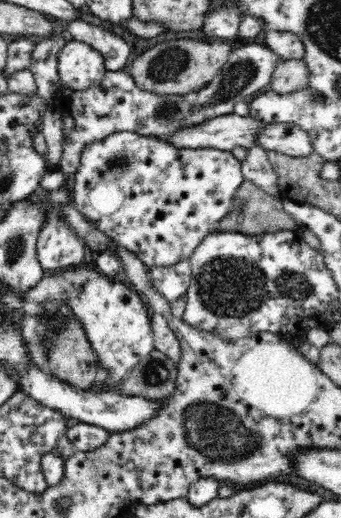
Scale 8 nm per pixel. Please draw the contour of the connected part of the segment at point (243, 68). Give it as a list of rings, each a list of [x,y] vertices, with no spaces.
[[[258,43],[242,44],[237,48],[234,47],[229,60],[224,64],[219,73],[206,86],[200,90],[184,94],[156,94],[153,90],[142,90],[136,84],[132,75],[127,70],[111,72],[100,81],[95,87],[68,92],[68,102],[72,102],[72,107],[68,108],[68,112],[63,114],[63,132],[67,138],[67,143],[63,148],[61,158],[61,169],[65,173],[75,172],[78,170],[80,162],[80,154],[82,148],[90,142],[101,141],[102,138],[110,136],[116,132],[134,132],[142,136],[151,136],[161,141],[169,142],[171,136],[182,129],[191,129],[193,126],[201,125],[207,120],[226,115],[234,112],[234,107],[244,100],[246,97],[256,94],[260,88],[264,88],[270,82],[272,73],[274,73],[276,64],[280,61],[279,57],[274,54],[266,45]]]

